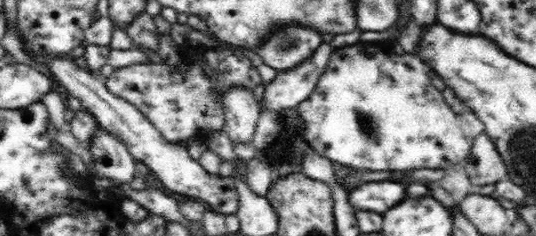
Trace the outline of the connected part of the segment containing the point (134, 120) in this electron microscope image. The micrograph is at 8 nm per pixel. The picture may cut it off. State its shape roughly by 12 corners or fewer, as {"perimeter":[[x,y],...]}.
{"perimeter":[[68,55],[51,74],[168,190],[238,212],[232,177],[206,172],[101,75]]}

